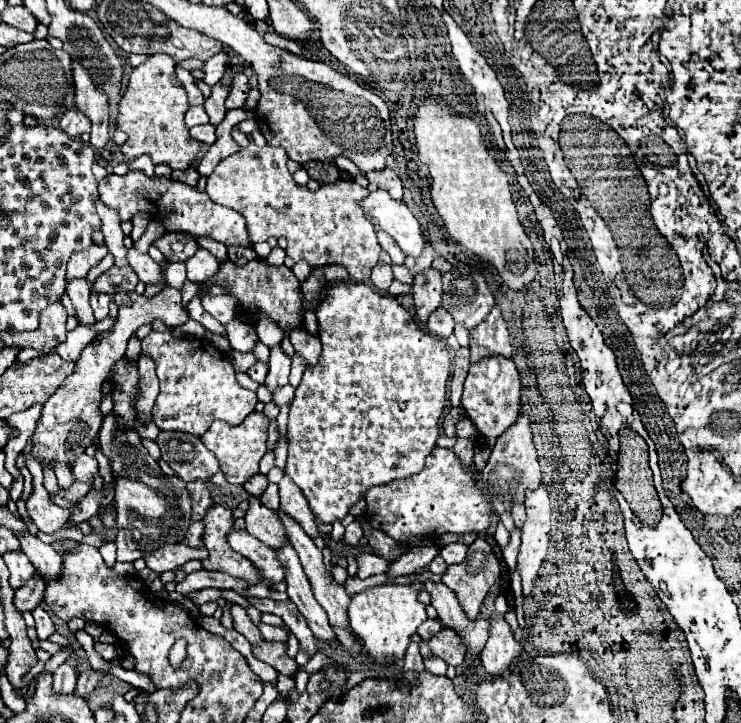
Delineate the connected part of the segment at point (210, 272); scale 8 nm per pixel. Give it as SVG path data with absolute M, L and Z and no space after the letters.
M199 247L197 253L185 261L185 265L187 265L187 279L195 283L203 283L215 275L219 261L207 249Z

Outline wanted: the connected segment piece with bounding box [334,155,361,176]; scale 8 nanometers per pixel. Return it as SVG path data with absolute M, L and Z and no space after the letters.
M343 155L337 156L334 159L334 163L337 164L340 170L346 171L352 176L361 174L361 171L358 169L358 167L351 160L343 157Z

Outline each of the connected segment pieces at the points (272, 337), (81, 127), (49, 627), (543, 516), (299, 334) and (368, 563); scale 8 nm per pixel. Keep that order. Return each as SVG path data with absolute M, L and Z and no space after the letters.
M264 316L258 320L255 329L259 340L270 348L279 345L284 337L284 332L277 323Z
M73 107L71 111L63 113L63 117L59 119L59 129L69 137L79 137L91 131L91 121L77 107Z
M37 607L37 609L33 611L33 617L35 617L35 631L37 631L37 639L39 639L39 641L49 639L49 635L53 635L53 633L55 633L55 625L53 625L53 621L51 621L49 613Z
M539 485L533 493L527 493L525 507L527 521L519 549L519 573L523 577L523 595L531 595L543 555L547 555L547 547L551 547L551 495L547 495L547 487Z
M295 327L291 333L291 343L295 347L295 353L299 353L307 365L313 365L321 355L321 343L317 335L311 335L305 327Z
M359 553L357 555L357 577L367 579L373 575L385 575L389 569L389 561L379 557L379 555L369 555L369 553Z

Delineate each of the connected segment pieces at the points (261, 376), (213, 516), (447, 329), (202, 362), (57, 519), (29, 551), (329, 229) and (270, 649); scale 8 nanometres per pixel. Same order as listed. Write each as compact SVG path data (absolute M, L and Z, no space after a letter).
M255 363L249 371L247 371L247 375L253 379L253 381L257 381L257 383L265 383L265 377L267 377L267 363Z
M213 505L207 513L207 517L203 519L205 523L205 535L203 535L203 543L205 549L209 551L209 557L203 559L203 569L207 571L221 571L233 577L239 577L243 581L247 581L249 585L257 585L261 583L259 573L255 571L253 563L249 559L245 559L243 555L231 551L229 543L227 543L227 535L229 531L233 531L233 515L231 511L227 511L221 505Z
M435 309L427 321L427 329L431 335L435 337L441 337L441 339L447 339L451 333L453 333L453 327L455 327L455 321L453 317L443 309Z
M151 331L141 341L141 347L143 353L151 355L157 363L161 393L157 395L151 417L159 429L203 435L215 419L227 421L229 425L239 425L249 413L255 411L257 393L243 389L237 383L229 355L215 349L211 343L197 337L189 337L187 341L183 337L175 337L171 331Z
M30 438L23 450L26 457L25 467L29 469L29 473L33 477L33 493L31 493L31 497L27 501L27 515L37 525L39 531L55 533L57 529L61 529L67 523L71 511L51 503L49 493L43 487L43 467L41 467L39 461L35 461L31 457L32 446L33 442L32 438Z
M17 531L15 537L21 543L21 551L29 557L29 561L35 565L37 573L45 581L51 581L51 579L55 579L61 573L63 559L51 545L45 545L43 541L39 541L29 531Z
M255 143L247 145L245 149L237 151L235 155L223 159L215 171L207 179L207 195L213 203L219 203L223 207L231 207L237 213L241 213L247 221L249 239L253 243L266 242L270 237L285 237L287 239L287 255L295 261L305 259L311 267L313 265L325 265L325 263L341 263L347 267L351 281L369 281L373 265L379 261L381 247L375 237L375 229L371 221L365 219L363 209L357 205L357 199L363 199L369 195L369 189L357 185L355 181L339 179L331 185L321 185L315 193L307 187L297 187L293 183L291 173L285 167L287 153L283 147L257 147Z
M265 641L261 645L253 647L253 657L271 665L277 673L283 673L287 677L293 677L299 669L293 657L287 655L287 643L283 641Z

